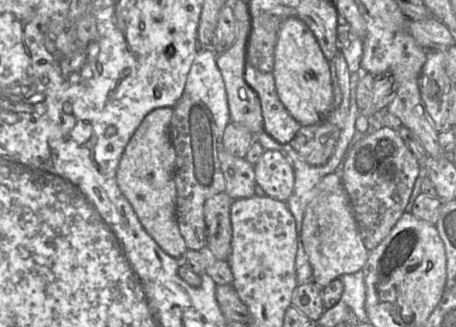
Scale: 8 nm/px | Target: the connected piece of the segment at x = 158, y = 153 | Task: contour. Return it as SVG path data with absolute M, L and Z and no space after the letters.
M160 107L143 118L125 147L116 180L146 232L164 252L180 258L188 248L176 219L175 151L169 138L172 111L172 107Z

